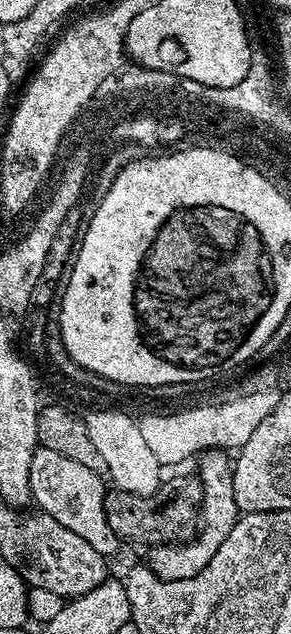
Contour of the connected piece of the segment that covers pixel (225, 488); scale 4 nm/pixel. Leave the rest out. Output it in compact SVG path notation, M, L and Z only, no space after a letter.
M207 450L198 457L198 460L197 478L203 484L201 527L198 529L197 535L186 542L157 544L148 551L151 553L148 554L146 563L162 580L193 578L201 570L205 570L205 566L209 566L209 562L215 557L227 535L235 529L241 517L239 503L235 500L233 484L235 470L232 457L223 450Z

